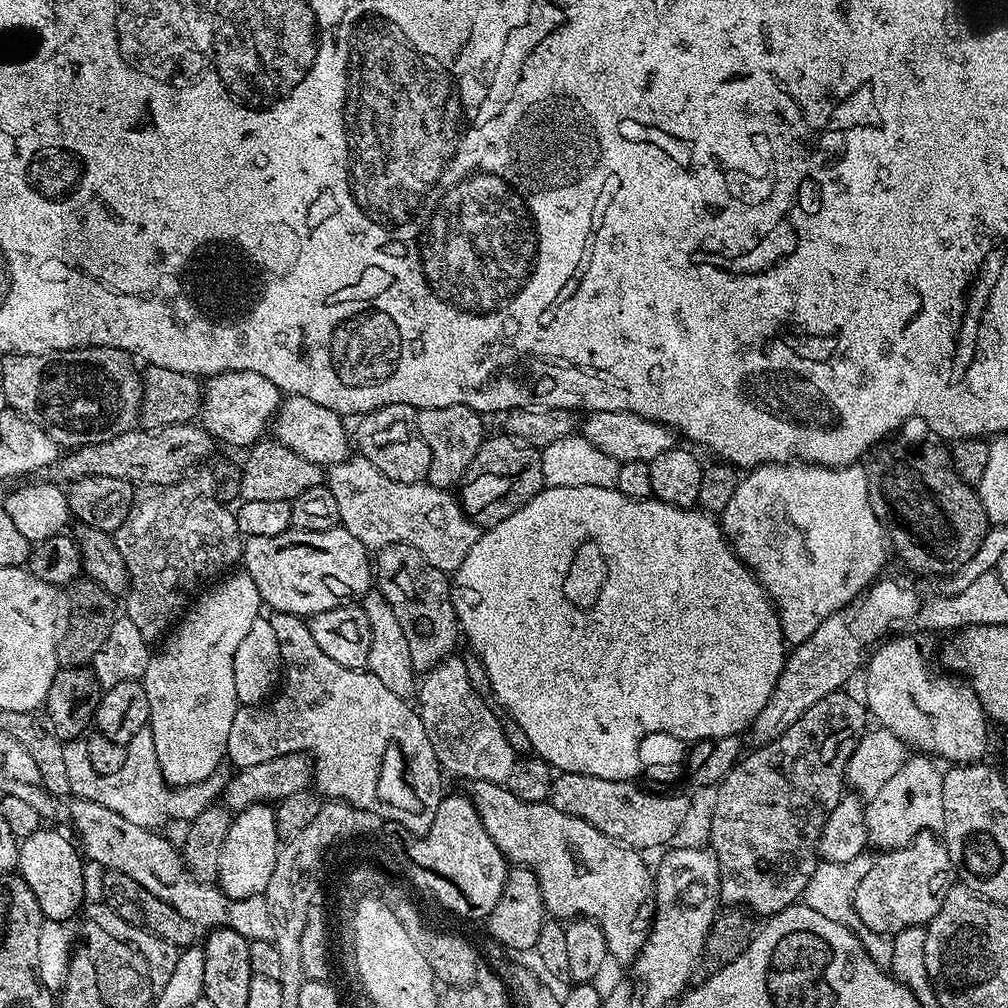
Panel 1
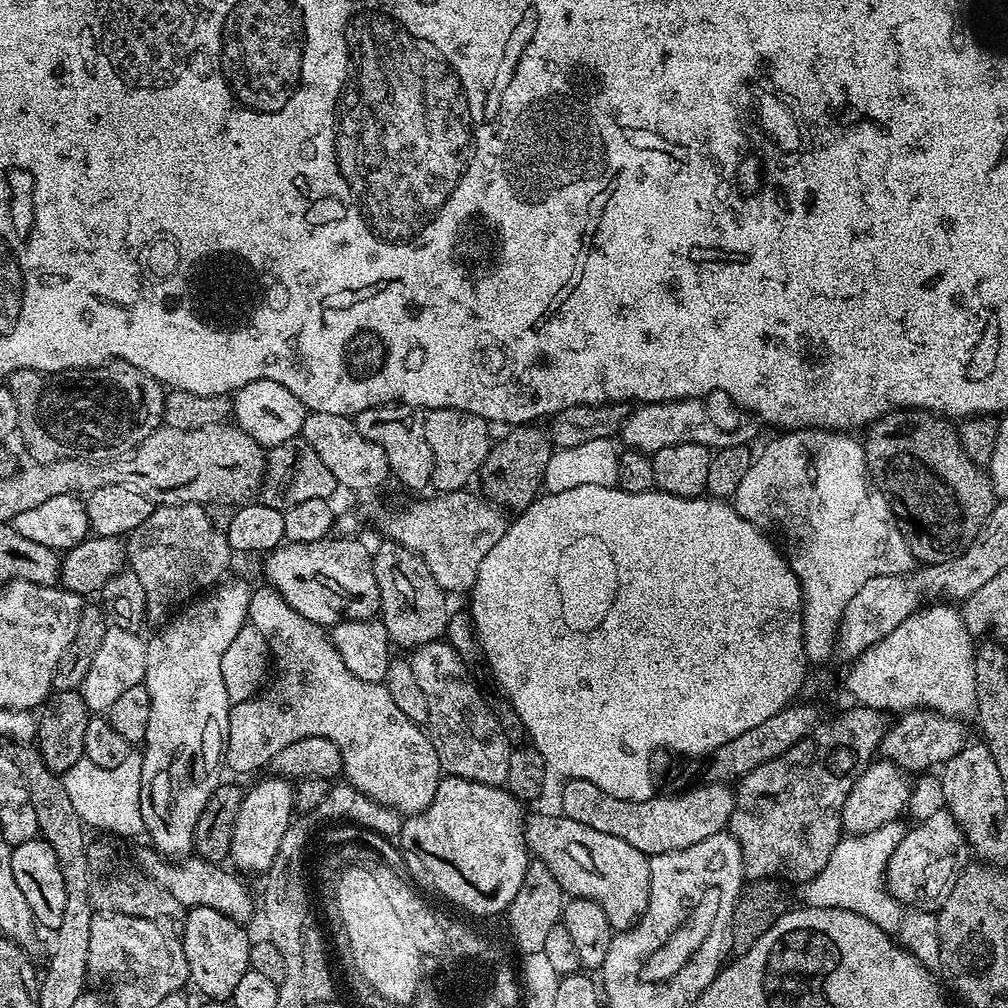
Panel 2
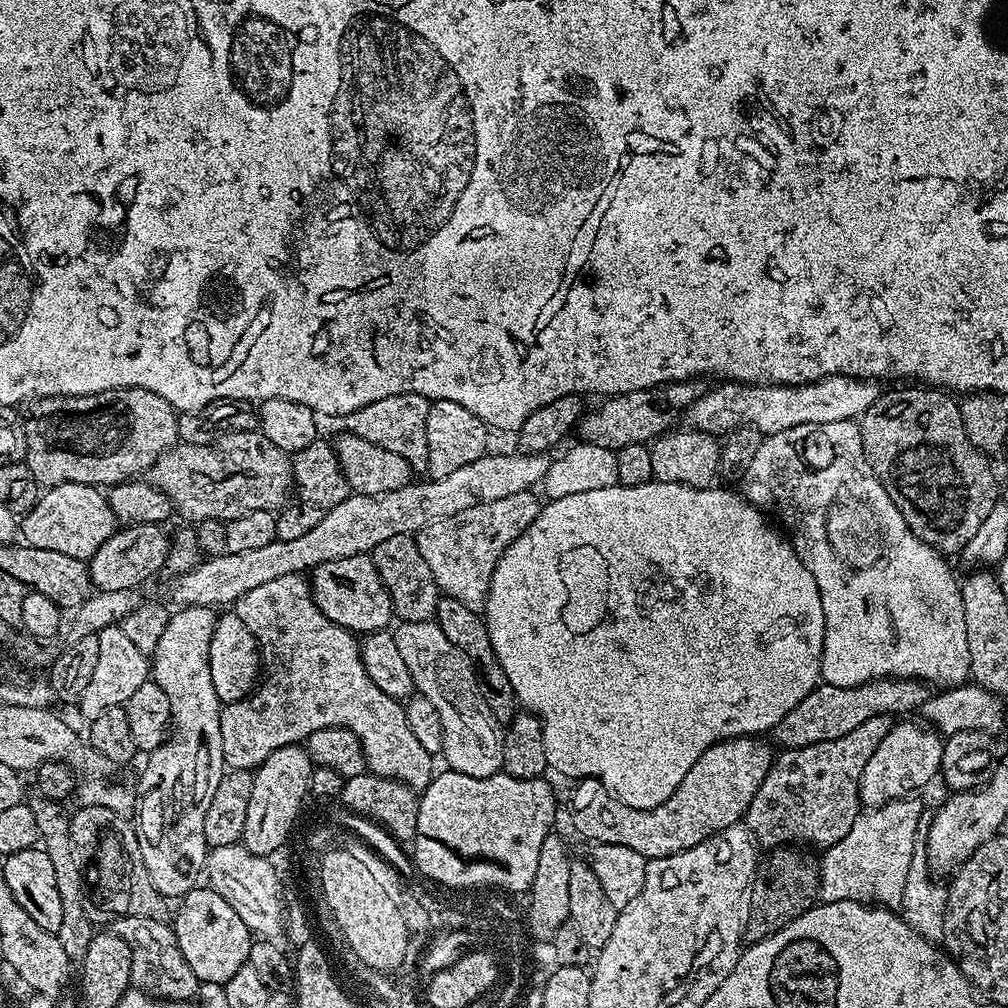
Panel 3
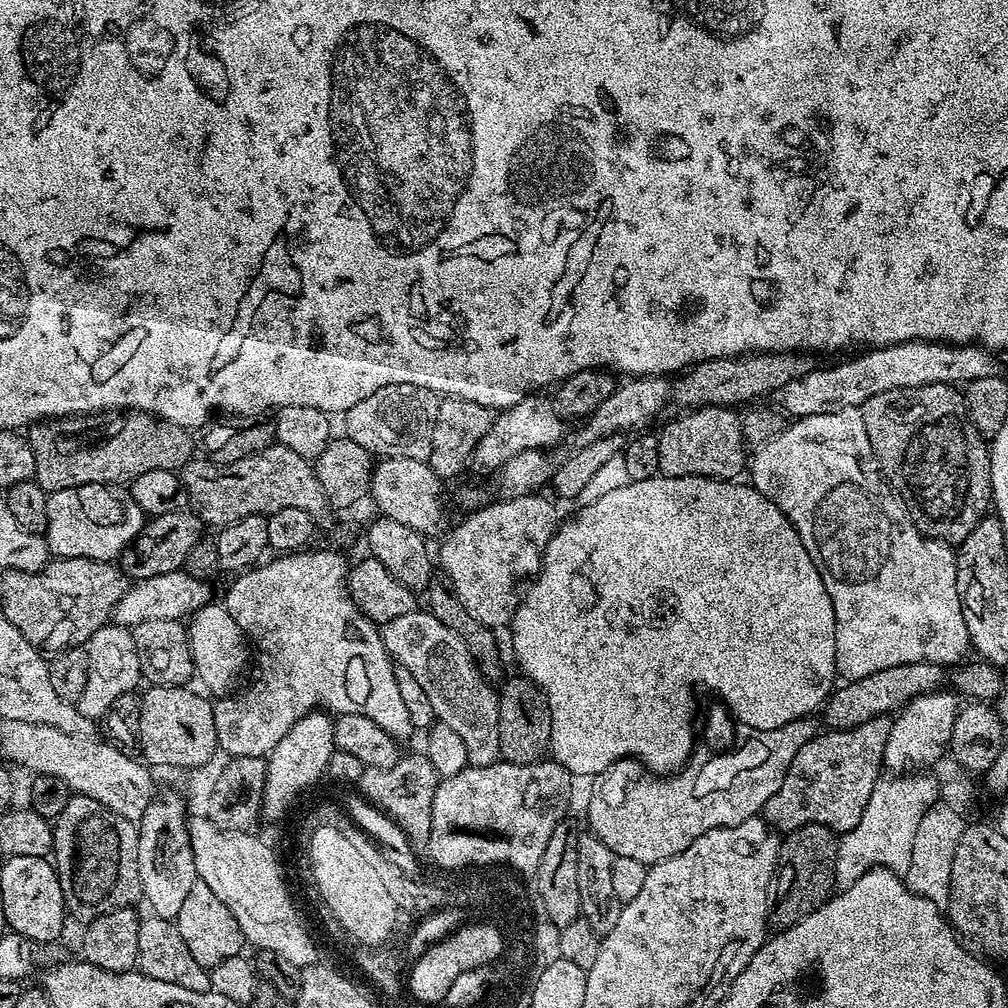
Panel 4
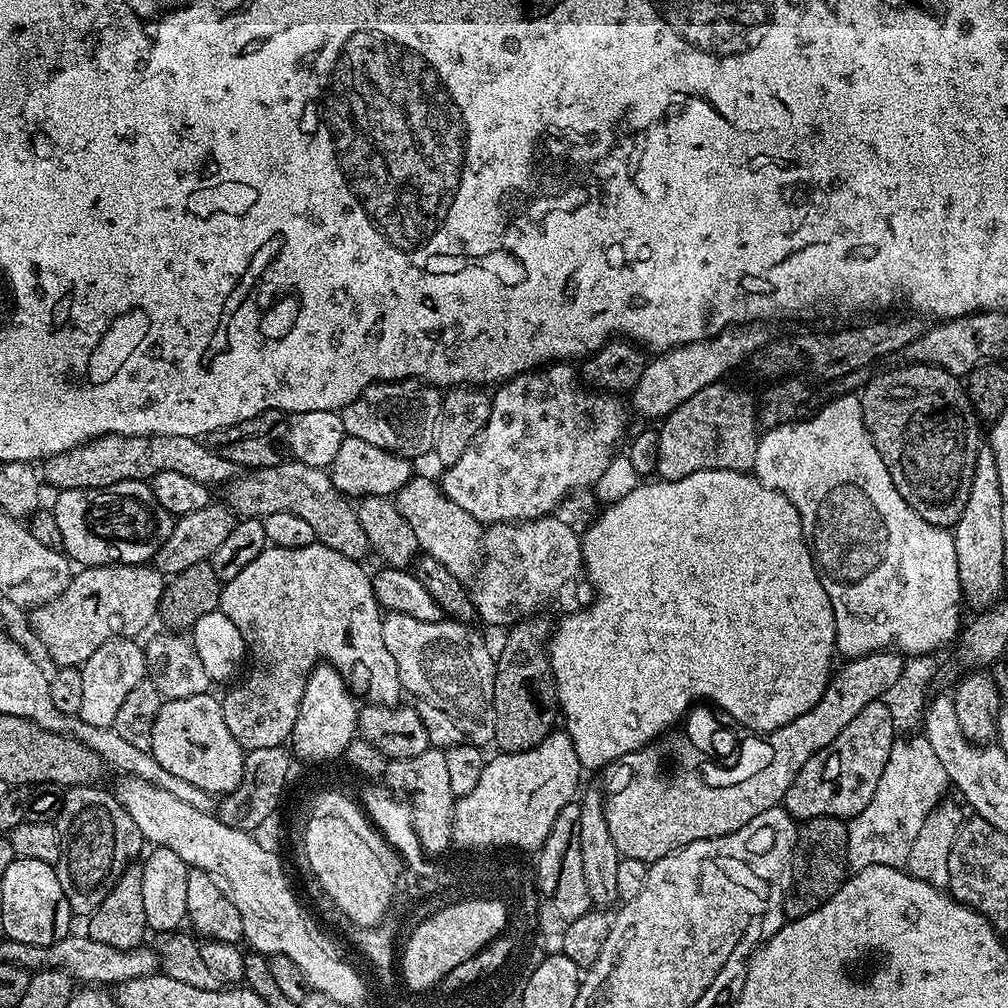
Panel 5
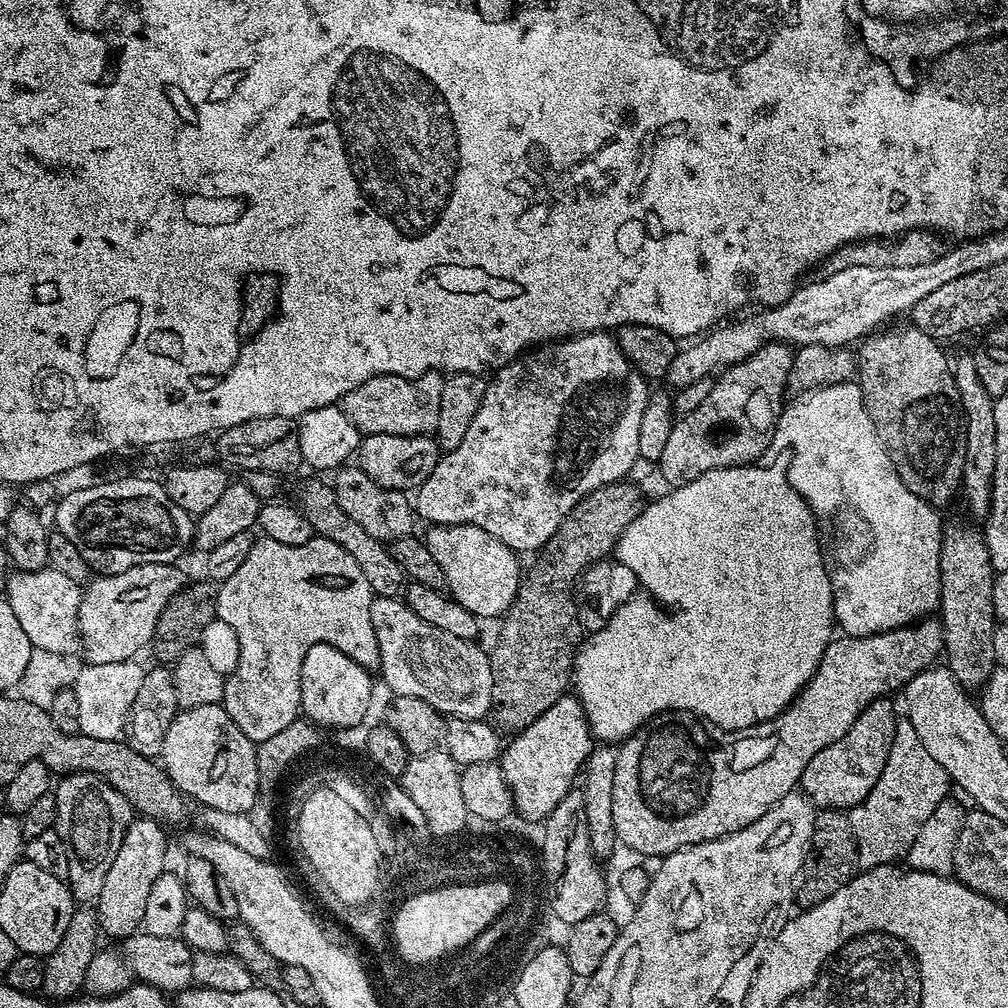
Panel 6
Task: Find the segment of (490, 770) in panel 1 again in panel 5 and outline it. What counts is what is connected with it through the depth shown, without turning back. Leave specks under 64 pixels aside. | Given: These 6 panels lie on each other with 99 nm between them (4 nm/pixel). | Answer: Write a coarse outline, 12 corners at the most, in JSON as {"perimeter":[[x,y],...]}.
{"perimeter":[[389,612],[401,689],[491,745],[494,652],[475,627]]}

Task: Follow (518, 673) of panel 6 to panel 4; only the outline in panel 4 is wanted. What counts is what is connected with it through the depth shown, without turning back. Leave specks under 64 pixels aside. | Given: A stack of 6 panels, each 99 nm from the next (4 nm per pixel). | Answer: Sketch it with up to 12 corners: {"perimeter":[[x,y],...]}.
{"perimeter":[[523,674],[498,688],[498,746],[506,764],[550,748],[550,706]]}

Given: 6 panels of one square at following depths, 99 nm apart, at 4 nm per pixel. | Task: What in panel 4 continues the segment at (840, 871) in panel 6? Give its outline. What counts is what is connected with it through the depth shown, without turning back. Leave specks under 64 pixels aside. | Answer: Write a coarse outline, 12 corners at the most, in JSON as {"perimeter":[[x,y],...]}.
{"perimeter":[[837,833],[781,839],[773,929],[814,914],[836,888]]}

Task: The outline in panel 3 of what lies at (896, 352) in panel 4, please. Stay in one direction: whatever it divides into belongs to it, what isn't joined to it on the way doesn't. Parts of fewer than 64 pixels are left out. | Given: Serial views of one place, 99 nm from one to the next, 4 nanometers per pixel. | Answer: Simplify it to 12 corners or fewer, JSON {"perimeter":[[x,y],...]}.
{"perimeter":[[875,380],[737,384],[705,391],[687,427],[717,438],[773,436],[856,420],[882,394]]}

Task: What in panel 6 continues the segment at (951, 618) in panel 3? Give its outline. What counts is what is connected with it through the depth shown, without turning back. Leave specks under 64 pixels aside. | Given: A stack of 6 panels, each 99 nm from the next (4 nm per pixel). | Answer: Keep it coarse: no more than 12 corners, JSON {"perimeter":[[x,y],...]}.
{"perimeter":[[859,383],[772,448],[816,516],[846,636],[940,607],[941,513],[894,470]]}

